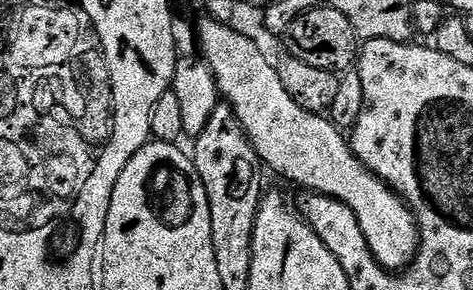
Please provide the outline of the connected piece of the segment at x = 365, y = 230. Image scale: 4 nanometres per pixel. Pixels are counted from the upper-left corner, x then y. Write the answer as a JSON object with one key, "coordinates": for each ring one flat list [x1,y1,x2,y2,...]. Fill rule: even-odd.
{"coordinates":[[209,17,203,18,203,20,203,23,198,27,198,47,202,50,202,52,200,52,200,58,202,62,207,63,210,67,214,74,216,85,218,86,219,96,234,108,234,112,240,121,240,125,244,129,244,133,252,141,252,145,256,149,256,153,258,154,259,159,262,160,263,164,265,164,269,170,271,167,276,174,283,175,288,182,299,183,300,186,307,187,305,189,307,192,316,195,329,195,331,199,336,199,338,202,348,205,348,209,354,211,356,221,360,225,360,233,364,237,364,241,368,245,371,255,374,256,374,259,379,265,386,268,387,272,398,273,409,267,411,261,414,260,415,255,418,254,420,240,418,237,418,223,414,220,414,212,407,207,406,202,400,198,379,175,372,174,372,172,362,164,362,162,356,157,351,140,347,138,343,132,339,131,338,126,330,122,325,114,304,109,300,105,296,105,296,101,292,101,292,97,288,97,288,89,284,89,284,84,280,81,280,73,278,72,277,66,272,62,272,59,270,63,269,57,266,56,248,36,241,35,238,31,233,31,234,27,229,23,218,23,216,20]]}

